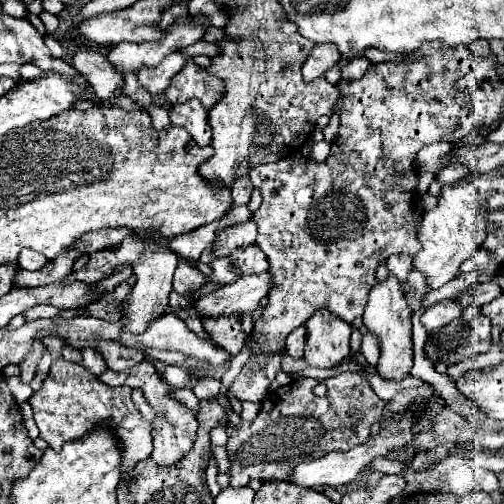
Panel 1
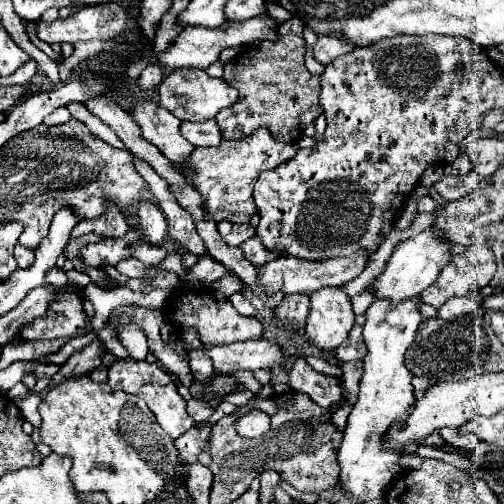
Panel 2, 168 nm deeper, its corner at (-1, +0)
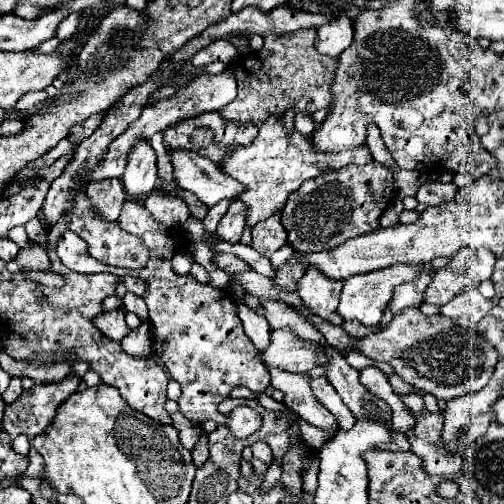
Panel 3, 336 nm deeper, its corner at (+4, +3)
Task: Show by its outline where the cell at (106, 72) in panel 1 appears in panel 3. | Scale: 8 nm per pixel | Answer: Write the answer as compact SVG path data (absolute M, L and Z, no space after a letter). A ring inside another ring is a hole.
M167 151L175 167L173 175L181 189L195 193L207 207L217 205L221 199L237 199L245 187L231 175L225 175L209 159L193 151Z

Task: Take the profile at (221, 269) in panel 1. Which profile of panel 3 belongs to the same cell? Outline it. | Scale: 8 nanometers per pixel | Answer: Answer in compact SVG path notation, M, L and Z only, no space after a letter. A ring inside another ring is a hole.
M275 211L269 219L263 219L261 223L253 225L251 233L253 233L253 249L265 257L271 257L287 243L287 235L281 225L281 211Z

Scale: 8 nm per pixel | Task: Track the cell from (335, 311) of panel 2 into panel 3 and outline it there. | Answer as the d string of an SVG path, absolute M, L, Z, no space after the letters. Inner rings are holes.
M305 271L305 275L297 283L297 291L311 313L327 319L333 325L341 325L341 317L335 315L341 287L341 281L325 279L325 275L321 275L319 271Z

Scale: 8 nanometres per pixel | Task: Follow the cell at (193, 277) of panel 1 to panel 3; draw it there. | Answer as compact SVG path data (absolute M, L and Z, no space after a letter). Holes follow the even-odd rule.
M221 253L221 255L213 257L213 261L215 261L215 265L217 265L219 269L223 269L225 273L243 273L243 271L249 271L249 269L251 269L243 259L239 259L239 257L233 255L233 253Z

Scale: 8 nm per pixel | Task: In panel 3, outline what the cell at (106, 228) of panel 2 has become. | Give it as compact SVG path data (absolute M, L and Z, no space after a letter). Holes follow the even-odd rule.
M99 179L91 181L85 189L93 207L101 211L101 215L109 221L117 221L121 207L125 203L125 189L121 179Z

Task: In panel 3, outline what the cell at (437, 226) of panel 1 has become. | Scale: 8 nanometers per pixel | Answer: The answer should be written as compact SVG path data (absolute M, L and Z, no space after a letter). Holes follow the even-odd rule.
M421 263L419 265L393 265L393 267L387 267L381 271L371 271L365 275L353 275L353 277L345 279L337 313L341 315L343 323L359 321L361 325L379 325L379 321L383 317L383 309L391 301L393 287L397 287L399 283L415 279L419 275L419 271L425 267L429 267L429 265L421 265Z

